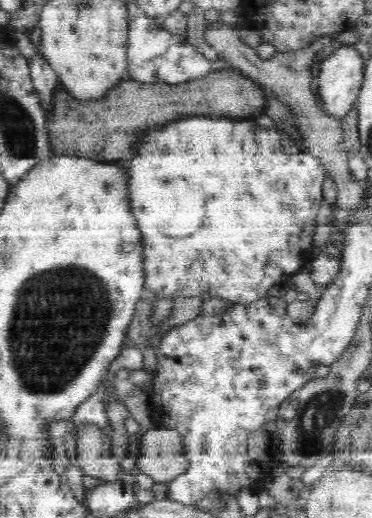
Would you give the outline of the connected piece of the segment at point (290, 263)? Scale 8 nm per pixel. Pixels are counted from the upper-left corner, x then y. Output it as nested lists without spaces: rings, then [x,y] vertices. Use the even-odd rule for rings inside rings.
[[[190,117],[182,121],[163,124],[152,130],[141,142],[138,158],[128,160],[128,170],[134,170],[134,186],[130,186],[130,194],[134,198],[134,214],[138,214],[138,226],[142,226],[144,246],[146,250],[146,284],[145,289],[153,292],[153,297],[200,296],[211,293],[211,297],[226,302],[248,304],[268,296],[275,284],[289,283],[296,272],[312,260],[310,248],[315,248],[313,238],[316,230],[322,197],[322,181],[326,175],[322,163],[310,152],[301,149],[287,133],[274,127],[264,127],[254,120],[213,119],[208,117]],[[170,180],[178,180],[178,184],[188,184],[184,190],[180,188],[164,188]]]

